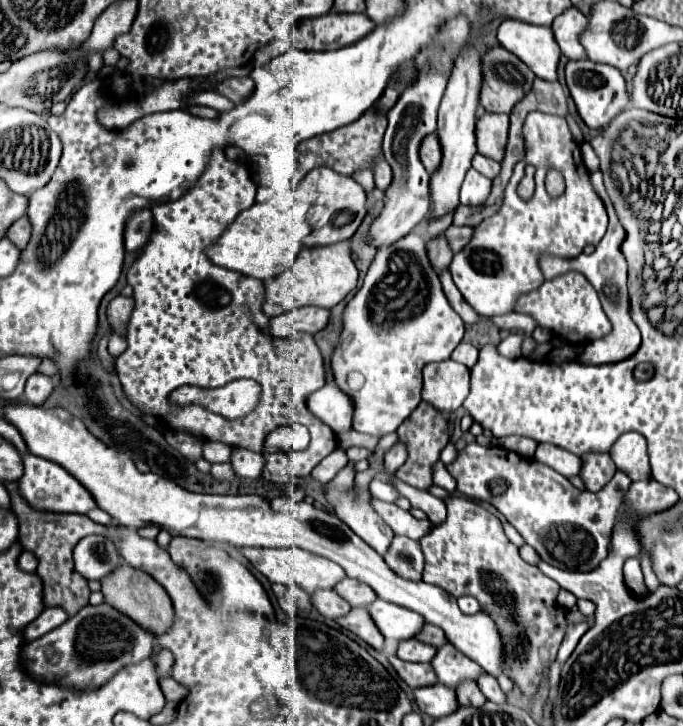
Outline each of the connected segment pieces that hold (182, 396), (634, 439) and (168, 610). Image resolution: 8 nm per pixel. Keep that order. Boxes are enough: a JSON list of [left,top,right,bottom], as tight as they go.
[[173,379,261,419],[609,433,651,481],[101,563,173,635]]

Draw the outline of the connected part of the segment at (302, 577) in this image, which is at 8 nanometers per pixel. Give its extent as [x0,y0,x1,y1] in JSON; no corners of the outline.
[239,547,345,595]

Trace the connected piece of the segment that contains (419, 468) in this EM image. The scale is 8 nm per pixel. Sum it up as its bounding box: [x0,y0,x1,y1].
[395,401,449,489]

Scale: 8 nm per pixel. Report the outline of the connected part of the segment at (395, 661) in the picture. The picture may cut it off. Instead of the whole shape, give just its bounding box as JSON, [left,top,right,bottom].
[387,655,437,689]

